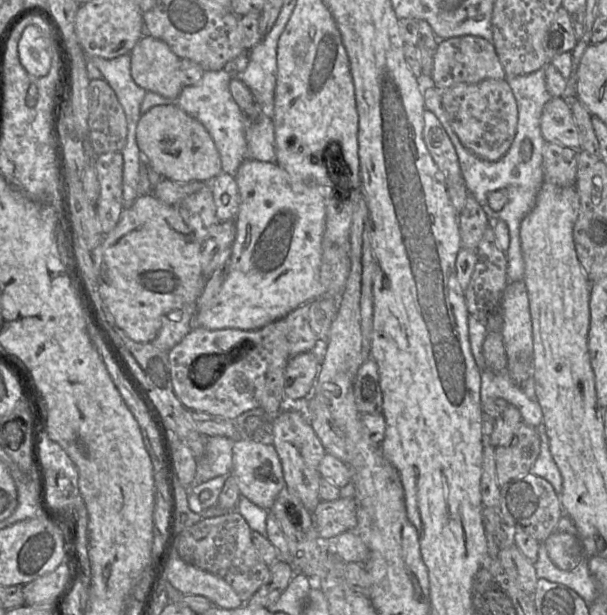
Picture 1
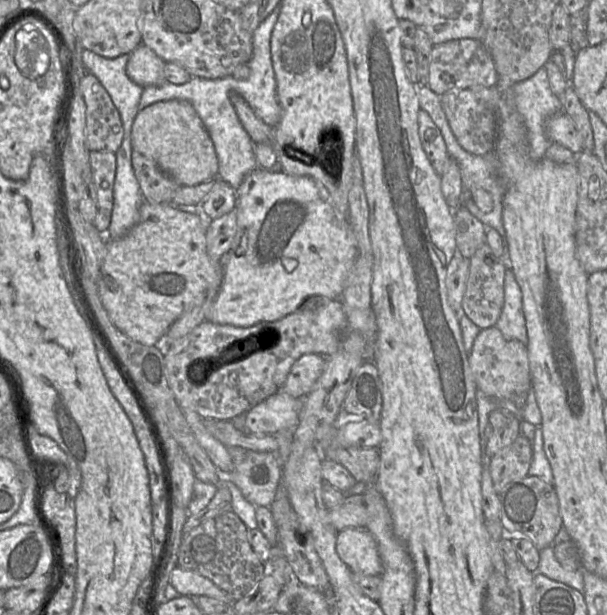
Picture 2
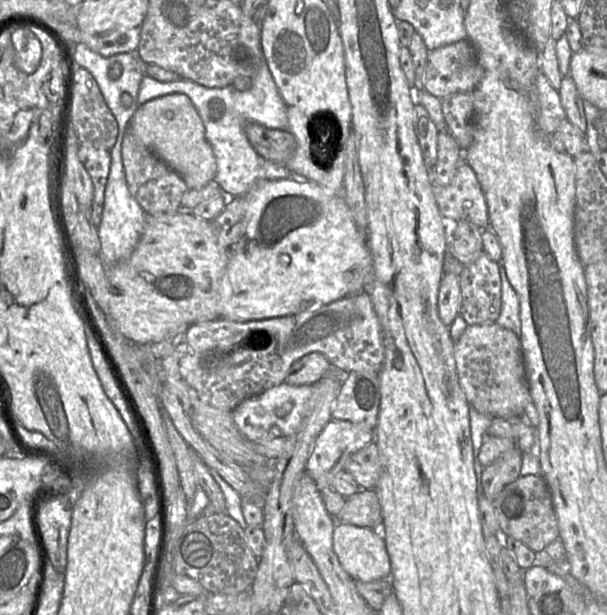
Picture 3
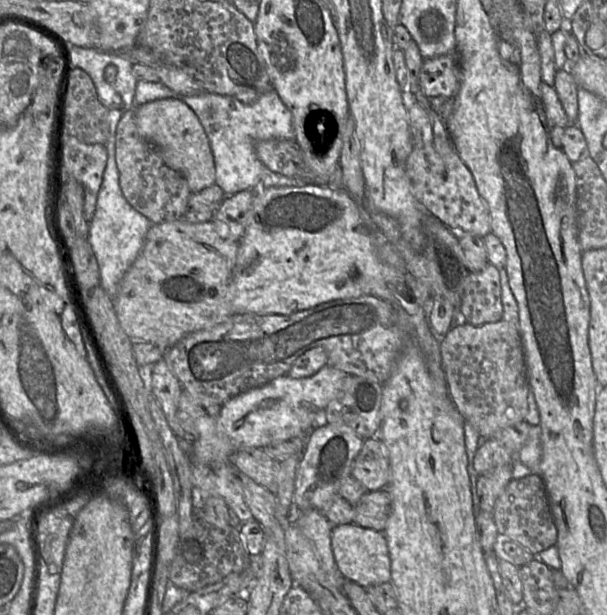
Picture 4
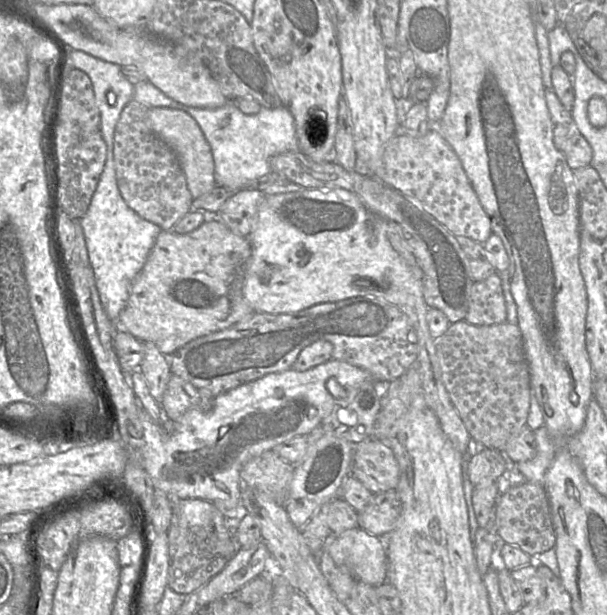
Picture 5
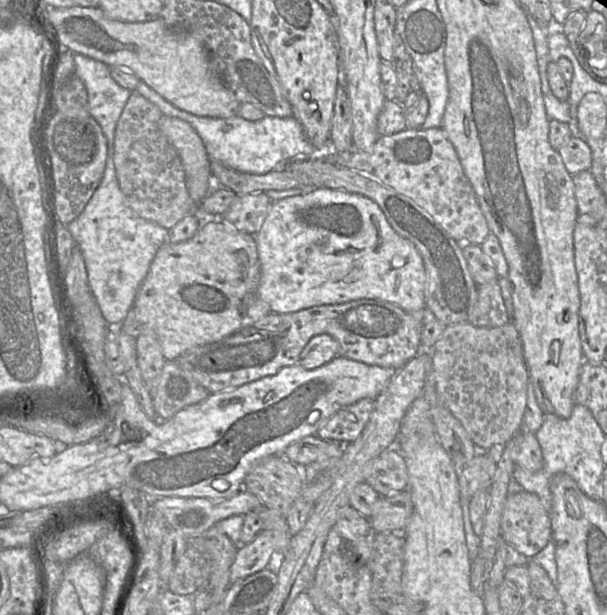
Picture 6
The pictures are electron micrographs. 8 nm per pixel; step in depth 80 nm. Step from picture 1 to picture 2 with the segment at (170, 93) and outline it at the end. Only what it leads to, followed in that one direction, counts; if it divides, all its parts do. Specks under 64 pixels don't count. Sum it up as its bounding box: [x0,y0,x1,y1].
[126,44,166,87]

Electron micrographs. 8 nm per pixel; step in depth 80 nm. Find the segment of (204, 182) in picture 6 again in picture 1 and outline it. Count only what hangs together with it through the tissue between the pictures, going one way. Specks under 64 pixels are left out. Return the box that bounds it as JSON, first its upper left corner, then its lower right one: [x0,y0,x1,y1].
[136,105,222,182]

